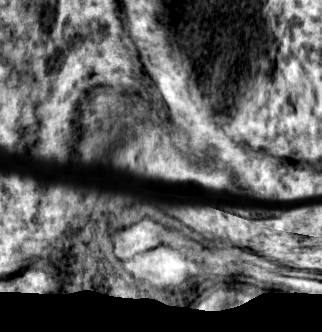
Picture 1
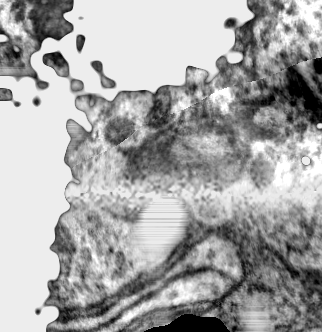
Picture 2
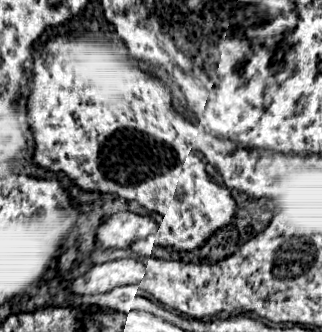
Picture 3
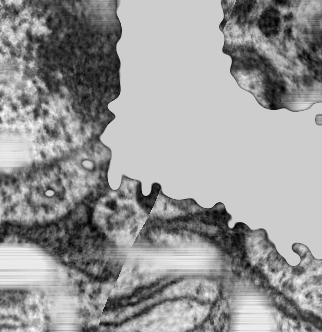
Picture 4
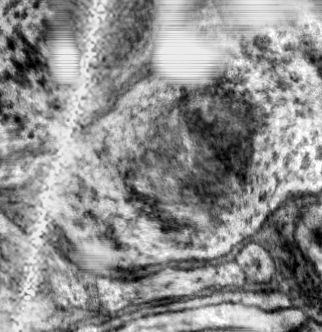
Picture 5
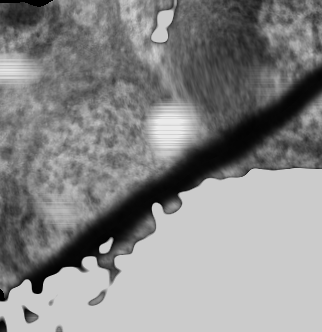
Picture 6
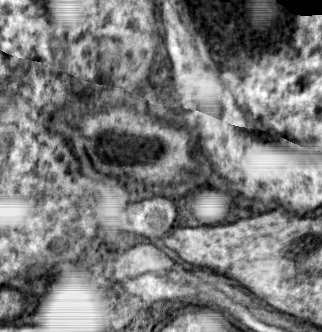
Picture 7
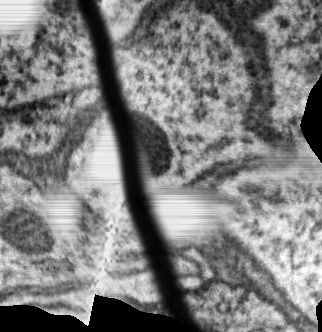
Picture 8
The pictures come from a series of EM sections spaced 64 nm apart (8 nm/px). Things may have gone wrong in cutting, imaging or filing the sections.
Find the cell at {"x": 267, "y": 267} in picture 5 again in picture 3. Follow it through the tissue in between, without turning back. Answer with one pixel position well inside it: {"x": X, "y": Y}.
{"x": 121, "y": 230}

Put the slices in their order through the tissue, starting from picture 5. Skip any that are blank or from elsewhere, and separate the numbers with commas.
5, 6, 8, 3, 4, 1, 7, 2

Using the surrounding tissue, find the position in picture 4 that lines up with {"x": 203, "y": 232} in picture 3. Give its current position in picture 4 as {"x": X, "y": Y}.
{"x": 108, "y": 246}

